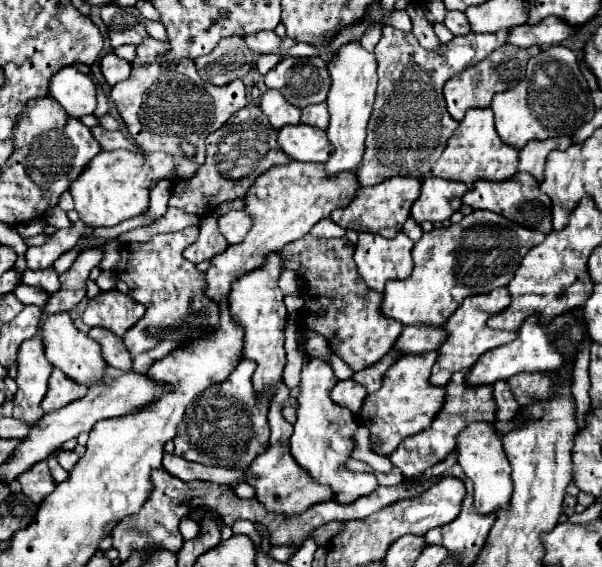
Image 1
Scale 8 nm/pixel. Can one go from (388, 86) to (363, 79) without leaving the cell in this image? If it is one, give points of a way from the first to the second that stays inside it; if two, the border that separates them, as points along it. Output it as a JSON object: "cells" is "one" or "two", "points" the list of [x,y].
{"cells":"two","points":[[361,161],[365,152],[366,130],[368,127],[368,122],[371,118],[374,100],[376,99],[376,90],[378,87],[378,63],[374,53]]}

